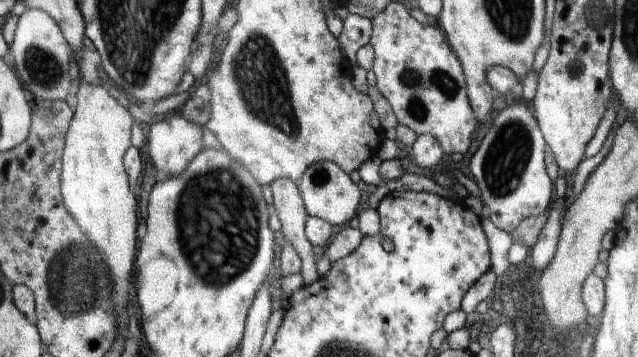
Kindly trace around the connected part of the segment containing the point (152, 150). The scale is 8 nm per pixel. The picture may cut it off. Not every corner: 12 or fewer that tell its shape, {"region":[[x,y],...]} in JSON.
{"region":[[181,110],[146,127],[159,176],[180,177],[204,148]]}

